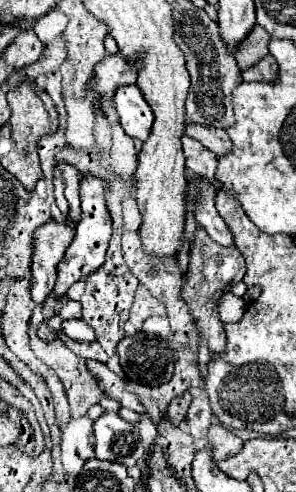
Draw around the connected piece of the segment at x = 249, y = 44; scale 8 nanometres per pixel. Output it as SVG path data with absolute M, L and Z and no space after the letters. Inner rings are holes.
M255 25L253 31L249 33L249 37L241 43L241 47L235 53L237 65L241 71L253 67L255 63L259 63L259 59L263 59L263 55L269 53L269 41L271 37L267 35L267 31L263 31L263 27Z

